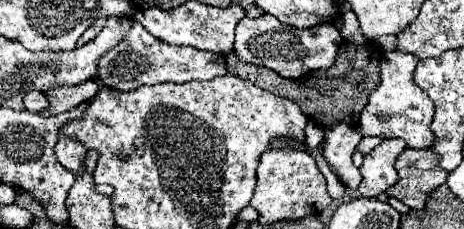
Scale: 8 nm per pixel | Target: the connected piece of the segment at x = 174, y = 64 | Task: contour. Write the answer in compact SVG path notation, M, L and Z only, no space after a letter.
M132 16L132 26L124 40L120 40L118 46L108 50L104 58L100 58L100 66L96 72L98 86L114 88L120 92L130 92L140 86L152 86L162 82L188 82L188 80L212 80L216 76L226 74L226 60L220 54L210 54L202 50L194 50L190 46L170 46L164 42L158 42L152 34L140 26Z

